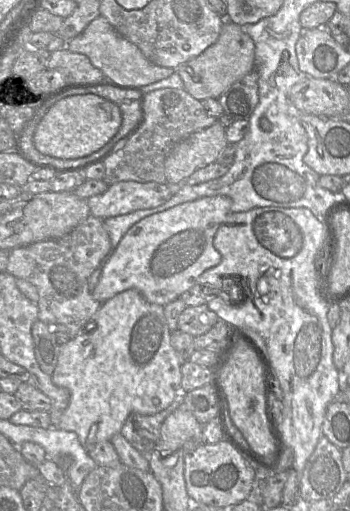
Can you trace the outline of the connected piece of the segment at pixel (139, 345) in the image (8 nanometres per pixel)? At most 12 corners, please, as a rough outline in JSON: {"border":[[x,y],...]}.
{"border":[[128,289],[60,347],[88,453],[187,393],[164,306]]}

